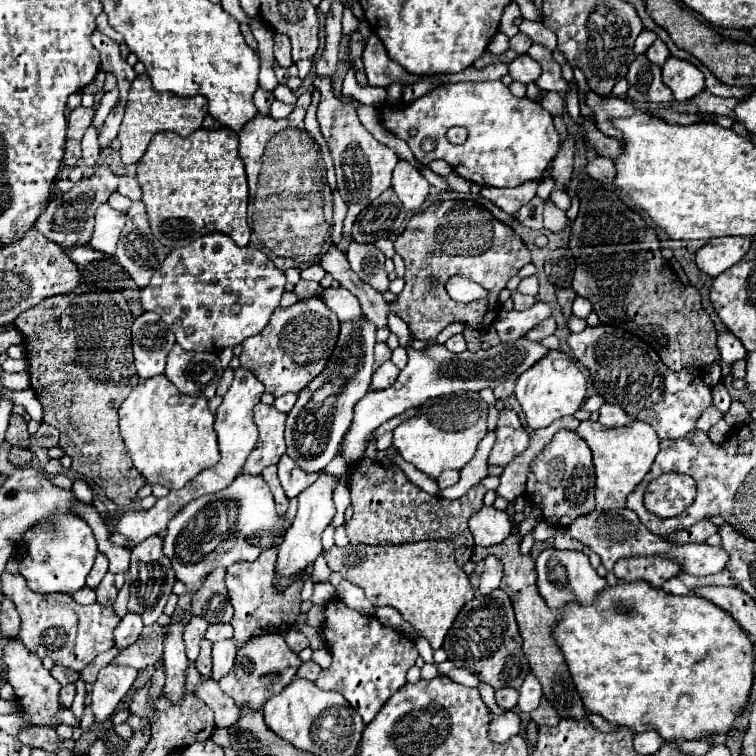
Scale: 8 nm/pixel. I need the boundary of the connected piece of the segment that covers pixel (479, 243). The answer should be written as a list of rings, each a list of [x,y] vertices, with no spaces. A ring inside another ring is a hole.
[[[475,201],[433,203],[431,207],[427,207],[425,211],[409,219],[407,229],[395,241],[395,251],[403,257],[407,271],[405,271],[405,289],[391,303],[391,311],[407,323],[411,331],[411,339],[435,339],[451,323],[463,323],[467,329],[475,329],[475,331],[489,327],[501,311],[501,305],[499,305],[501,289],[507,285],[507,281],[513,275],[519,273],[521,267],[531,263],[531,251],[525,247],[519,235],[513,229],[509,229],[505,223],[497,221],[489,211],[479,207]],[[453,275],[461,275],[479,283],[483,289],[489,291],[489,297],[477,299],[471,303],[453,301],[445,291],[445,283]]]

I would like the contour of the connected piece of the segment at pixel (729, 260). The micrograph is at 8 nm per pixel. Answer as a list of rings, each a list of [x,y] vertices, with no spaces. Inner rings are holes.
[[[719,237],[717,241],[707,241],[707,245],[703,245],[695,253],[695,263],[705,275],[717,277],[719,273],[727,271],[737,261],[741,261],[749,247],[749,237]]]

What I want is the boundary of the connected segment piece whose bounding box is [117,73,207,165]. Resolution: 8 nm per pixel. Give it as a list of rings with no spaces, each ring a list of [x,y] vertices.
[[[147,73],[137,75],[137,79],[131,83],[129,99],[125,117],[119,129],[117,139],[121,141],[121,159],[125,165],[135,165],[141,161],[151,137],[159,131],[173,131],[177,135],[191,135],[195,129],[201,127],[201,121],[207,115],[207,99],[201,95],[195,97],[175,97],[173,93],[157,93],[151,87],[151,79]]]

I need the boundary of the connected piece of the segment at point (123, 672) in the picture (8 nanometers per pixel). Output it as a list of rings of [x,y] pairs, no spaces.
[[[107,665],[99,671],[91,691],[91,709],[95,713],[97,725],[103,725],[109,719],[109,715],[115,711],[119,701],[133,687],[137,673],[139,673],[137,669],[121,665]]]

